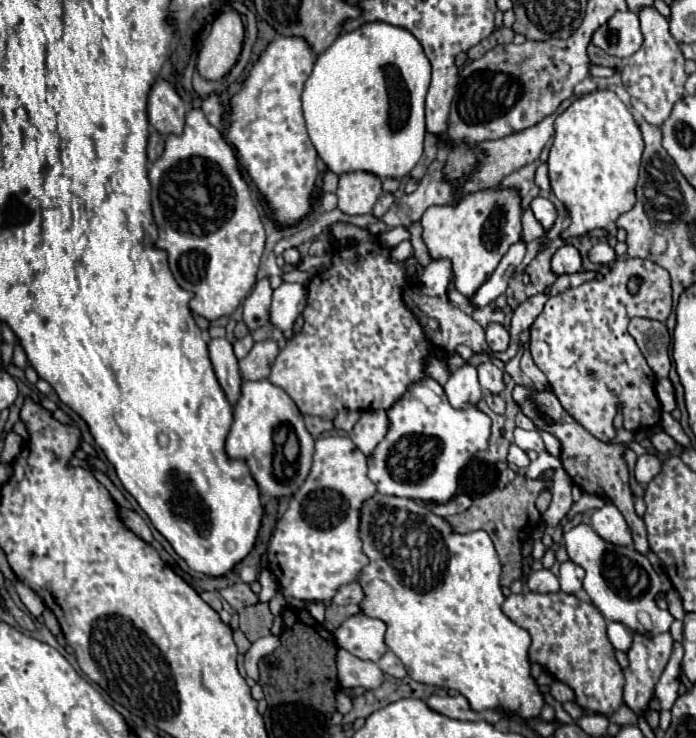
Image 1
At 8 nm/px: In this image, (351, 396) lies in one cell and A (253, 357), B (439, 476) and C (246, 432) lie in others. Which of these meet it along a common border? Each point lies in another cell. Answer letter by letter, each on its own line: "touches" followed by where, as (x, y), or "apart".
A: touches (274, 360)
B: touches (411, 384)
C: touches (287, 394)

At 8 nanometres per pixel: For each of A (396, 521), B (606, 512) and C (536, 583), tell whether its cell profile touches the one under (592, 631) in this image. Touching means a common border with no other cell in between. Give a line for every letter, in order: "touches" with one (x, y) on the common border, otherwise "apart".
A: touches (519, 626)
B: apart
C: touches (542, 592)

